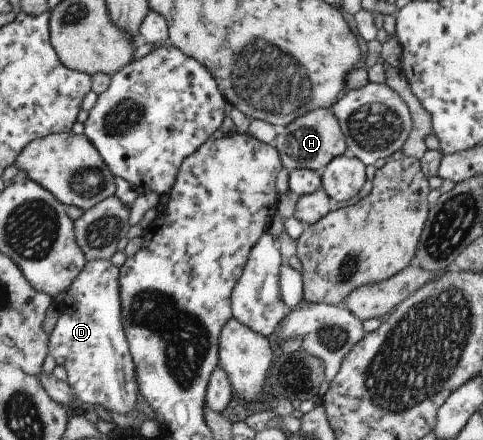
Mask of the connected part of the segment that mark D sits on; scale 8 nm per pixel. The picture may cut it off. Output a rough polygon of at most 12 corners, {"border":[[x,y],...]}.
{"border":[[86,261],[47,354],[80,404],[132,412],[119,268]]}

